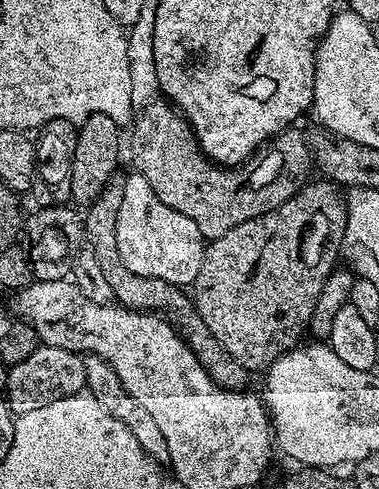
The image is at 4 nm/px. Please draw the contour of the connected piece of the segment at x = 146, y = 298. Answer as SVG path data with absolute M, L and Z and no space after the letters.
M115 176L110 179L110 185L96 196L96 200L85 207L84 213L84 242L90 253L96 256L100 263L100 269L104 271L104 276L108 284L112 284L114 302L119 306L126 306L129 310L140 310L143 312L153 312L161 314L166 321L182 335L187 344L192 348L192 352L199 358L207 372L213 376L215 382L223 388L238 388L243 385L243 368L240 363L234 361L229 354L223 350L222 346L208 332L208 324L200 320L198 309L194 307L191 295L181 286L168 284L168 280L156 280L148 276L136 276L124 268L124 260L120 260L120 248L116 248L116 220L118 219L118 209L120 200L124 200L123 179Z

